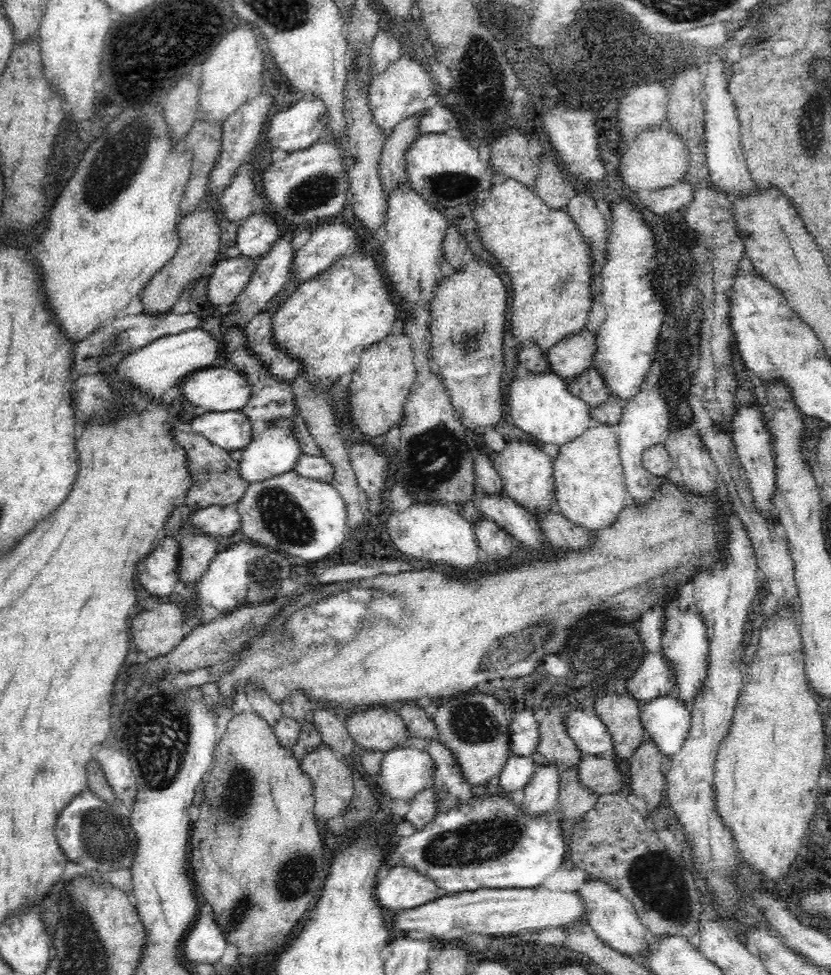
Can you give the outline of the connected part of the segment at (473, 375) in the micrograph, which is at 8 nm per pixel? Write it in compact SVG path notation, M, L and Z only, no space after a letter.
M472 258L472 264L466 270L456 272L454 276L440 280L434 288L434 296L430 300L430 330L431 330L431 354L433 355L433 366L437 376L444 385L444 390L452 401L453 408L457 413L460 423L467 430L476 434L484 434L488 426L496 426L501 422L502 417L502 388L500 378L505 370L504 364L504 312L508 306L508 288L506 282L498 276L500 272L496 266L482 262L476 262Z

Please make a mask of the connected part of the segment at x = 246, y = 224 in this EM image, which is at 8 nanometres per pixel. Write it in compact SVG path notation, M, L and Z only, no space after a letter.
M262 209L260 212L252 212L242 220L237 231L236 246L240 250L240 256L256 260L262 258L270 252L272 244L281 233L280 223L271 214Z

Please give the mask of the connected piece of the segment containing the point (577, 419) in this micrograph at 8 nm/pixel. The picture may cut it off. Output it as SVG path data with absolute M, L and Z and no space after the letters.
M556 373L526 374L510 384L510 412L516 428L525 432L535 442L542 444L566 444L596 425L590 417L591 408L578 395L568 390L568 383Z

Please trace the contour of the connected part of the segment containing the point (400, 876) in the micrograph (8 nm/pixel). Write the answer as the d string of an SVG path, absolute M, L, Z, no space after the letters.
M397 865L385 871L375 894L382 908L394 911L413 909L446 895L425 873Z

